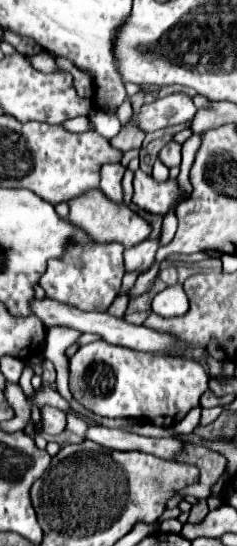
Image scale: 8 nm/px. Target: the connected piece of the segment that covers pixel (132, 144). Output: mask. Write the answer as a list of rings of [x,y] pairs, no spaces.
[[[121,126],[119,134],[115,138],[111,138],[109,142],[115,148],[127,152],[127,150],[133,150],[133,148],[141,148],[143,138],[145,138],[145,134],[141,134],[137,128],[133,128],[133,126]]]

